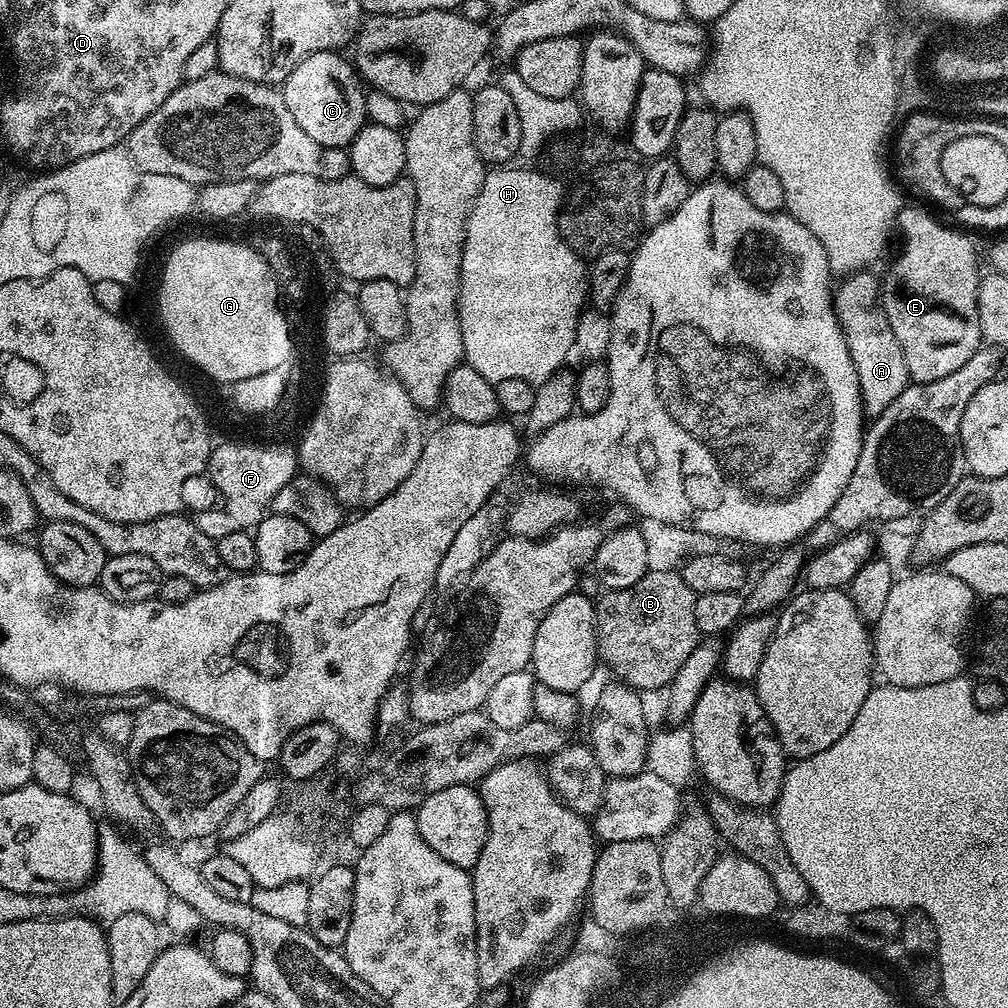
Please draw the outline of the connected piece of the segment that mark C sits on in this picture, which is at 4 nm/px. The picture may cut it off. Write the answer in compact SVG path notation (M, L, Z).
M339 51L319 52L302 58L296 63L291 74L284 79L282 95L286 102L286 110L290 110L290 114L294 114L294 122L298 122L298 126L302 126L302 130L306 130L306 134L310 134L310 138L314 138L314 142L318 142L322 146L348 148L352 139L366 123L364 114L366 88L355 67L349 61L347 64L340 55Z

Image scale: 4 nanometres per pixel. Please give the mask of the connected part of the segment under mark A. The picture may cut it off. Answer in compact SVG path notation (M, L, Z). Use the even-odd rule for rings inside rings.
M861 270L845 275L841 280L844 281L841 284L839 281L834 288L832 309L836 311L840 329L846 338L854 370L858 370L864 415L875 418L908 387L906 358L902 358L902 346L898 346L898 338L894 338L894 330L890 330L890 322L884 313L881 277L876 277L872 270Z

